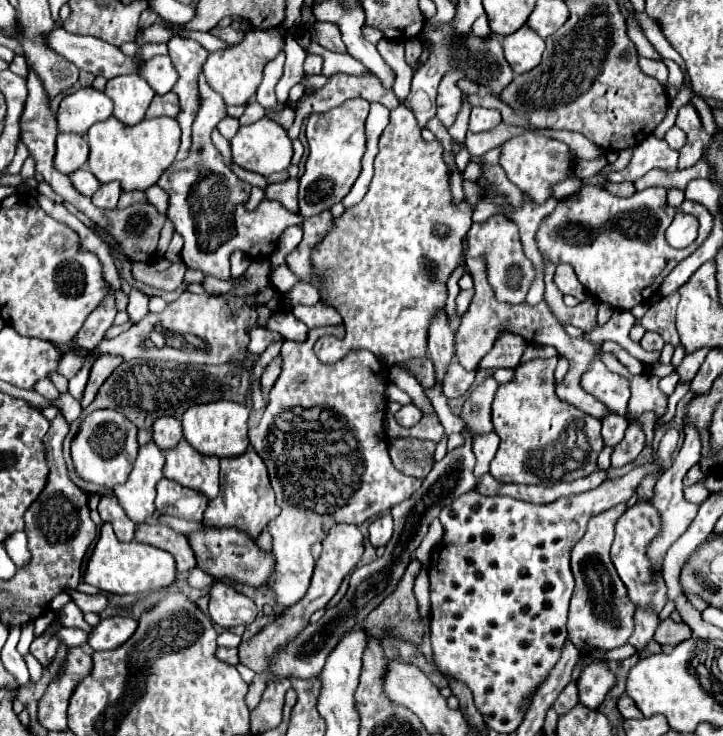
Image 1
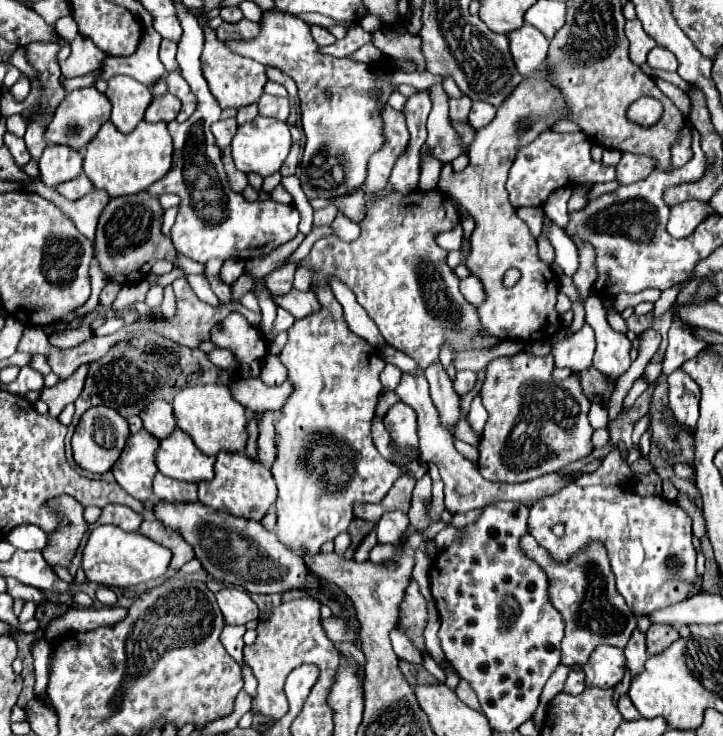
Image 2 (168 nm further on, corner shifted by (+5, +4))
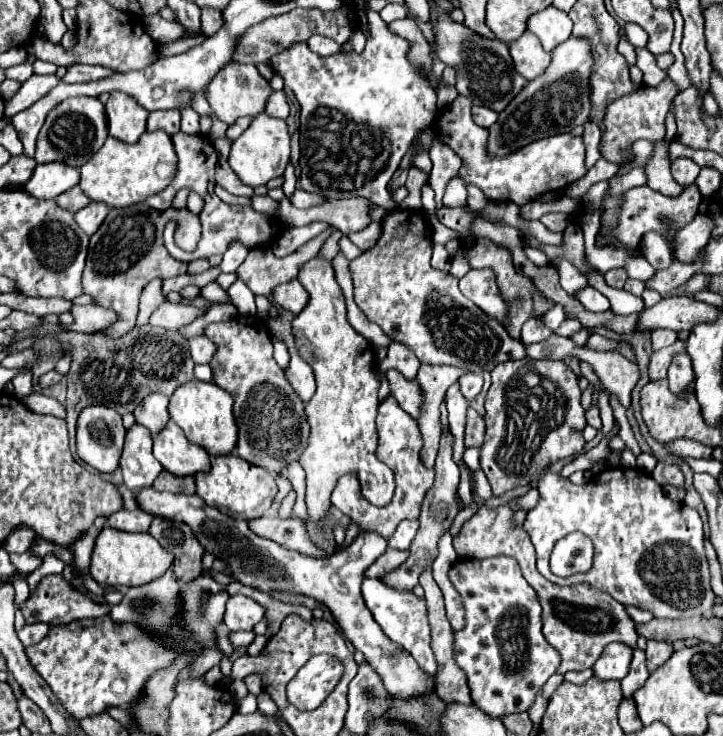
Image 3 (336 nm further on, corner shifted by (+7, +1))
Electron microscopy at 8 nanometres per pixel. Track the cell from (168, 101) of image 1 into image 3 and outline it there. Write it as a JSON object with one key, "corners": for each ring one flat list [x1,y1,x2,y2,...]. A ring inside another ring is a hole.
{"corners":[[171,108,171,110,157,110,149,114,147,120,147,130,165,130,167,134,175,134,179,130,179,110]]}

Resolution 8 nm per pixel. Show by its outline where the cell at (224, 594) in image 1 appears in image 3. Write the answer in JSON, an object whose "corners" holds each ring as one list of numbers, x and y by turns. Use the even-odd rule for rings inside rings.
{"corners":[[229,596,225,610,225,626,229,630,253,630,265,610,247,596]]}

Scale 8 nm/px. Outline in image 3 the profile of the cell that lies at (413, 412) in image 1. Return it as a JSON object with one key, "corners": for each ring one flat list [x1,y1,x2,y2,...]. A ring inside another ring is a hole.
{"corners":[[389,396,387,400,383,400,379,404,377,432,379,432,377,458,381,462,385,462,395,472,395,480,397,480,395,500,391,500,383,508,373,506,361,496,357,478,355,476,343,476,333,490,331,502,335,508,339,508,343,514,347,514,351,518,351,522,357,524,361,530,371,530,371,532,381,534,383,538,389,538,401,520,419,516,419,508,421,508,421,502,425,498,425,492,433,486,433,470,427,470,419,460,419,450,423,446,423,440,421,440,421,432,417,428,417,422,413,418,409,418,409,414,405,410,399,408,399,404,397,404,397,400,393,400,393,396]]}

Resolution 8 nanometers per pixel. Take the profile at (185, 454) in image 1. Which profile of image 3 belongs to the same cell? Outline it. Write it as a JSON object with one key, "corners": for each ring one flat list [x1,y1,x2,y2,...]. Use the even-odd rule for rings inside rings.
{"corners":[[173,420,153,438,153,456,163,470,175,476,193,476,209,470,207,450,189,442]]}

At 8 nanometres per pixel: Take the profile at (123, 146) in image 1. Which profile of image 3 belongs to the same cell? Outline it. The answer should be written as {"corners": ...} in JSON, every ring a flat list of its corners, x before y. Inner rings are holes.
{"corners":[[143,132,139,142,125,144,109,136,99,152,95,152,89,162,85,162,81,172,81,190,95,202,105,202,111,208,125,208,129,204,143,202,147,196,161,192,169,186,175,176,177,154,173,150,167,132]]}

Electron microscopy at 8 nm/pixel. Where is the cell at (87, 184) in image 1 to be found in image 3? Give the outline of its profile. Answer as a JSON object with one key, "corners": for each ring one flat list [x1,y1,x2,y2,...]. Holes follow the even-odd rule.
{"corners":[[77,186,77,188,69,188,69,192,63,192,61,196,57,196,55,200,61,208,69,210,69,212,77,212,79,208,87,206,91,200,83,194,83,190]]}

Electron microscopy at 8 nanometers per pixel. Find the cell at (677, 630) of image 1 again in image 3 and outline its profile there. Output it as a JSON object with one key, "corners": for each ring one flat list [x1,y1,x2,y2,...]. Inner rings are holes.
{"corners":[[647,640,645,652,647,652,647,668,653,672,655,668,659,668,663,662,669,660,669,656,673,654,673,644,661,640]]}

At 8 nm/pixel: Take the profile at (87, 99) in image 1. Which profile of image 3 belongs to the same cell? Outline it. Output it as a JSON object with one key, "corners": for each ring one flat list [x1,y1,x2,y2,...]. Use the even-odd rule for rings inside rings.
{"corners":[[93,96,67,98,47,114,47,120,37,138,35,160,39,164,63,162,73,168,81,168,81,164,85,164,89,156,103,146,105,138,107,138,107,116,103,104]]}

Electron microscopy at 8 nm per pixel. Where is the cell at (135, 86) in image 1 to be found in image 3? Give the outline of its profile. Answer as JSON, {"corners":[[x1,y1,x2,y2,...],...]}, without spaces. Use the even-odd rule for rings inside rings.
{"corners":[[111,92,107,104,107,124,109,124,109,134,121,142,135,144,139,136,145,132,145,122,149,112,141,108,133,100,133,96,125,92]]}

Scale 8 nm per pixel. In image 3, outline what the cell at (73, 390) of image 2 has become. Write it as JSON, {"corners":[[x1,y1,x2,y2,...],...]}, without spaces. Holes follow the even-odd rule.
{"corners":[[29,372,27,374,19,374,15,380,13,380,13,386,15,386,15,394,19,398,25,398,29,394,33,394,33,382,29,378]]}

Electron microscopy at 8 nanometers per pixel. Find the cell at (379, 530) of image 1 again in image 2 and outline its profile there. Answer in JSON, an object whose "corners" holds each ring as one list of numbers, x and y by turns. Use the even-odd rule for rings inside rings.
{"corners":[[399,511,385,513,381,517,381,521,377,523,377,527,375,527,379,543,397,543,397,541,401,541,405,537,409,525,411,523,409,523,409,517,405,513,399,513]]}

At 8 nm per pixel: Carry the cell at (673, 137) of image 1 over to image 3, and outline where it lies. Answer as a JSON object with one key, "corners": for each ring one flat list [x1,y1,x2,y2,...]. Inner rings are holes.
{"corners":[[675,158,673,164,671,164,671,172,673,172,673,178,681,184,681,186,689,186,695,182,697,174,699,174,699,166,689,160,689,158]]}

